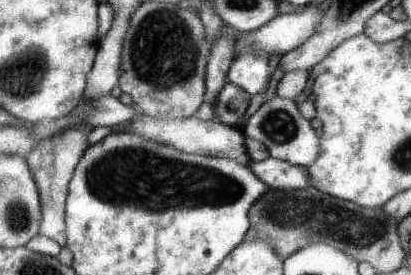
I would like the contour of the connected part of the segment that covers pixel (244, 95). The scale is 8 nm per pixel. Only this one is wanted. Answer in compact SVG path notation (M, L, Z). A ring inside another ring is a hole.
M227 82L213 103L214 120L232 127L242 125L250 98L250 94L244 88Z

